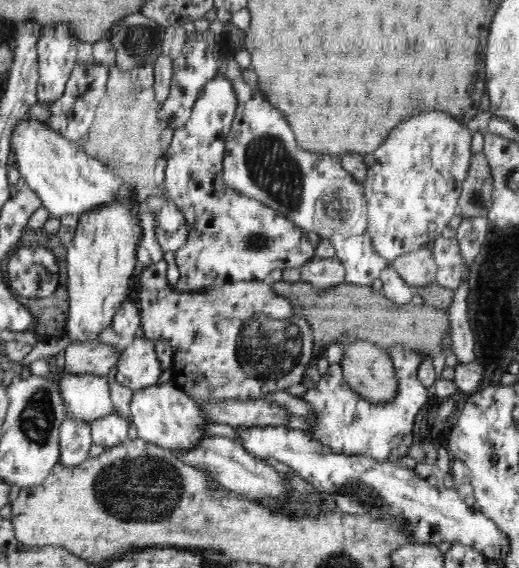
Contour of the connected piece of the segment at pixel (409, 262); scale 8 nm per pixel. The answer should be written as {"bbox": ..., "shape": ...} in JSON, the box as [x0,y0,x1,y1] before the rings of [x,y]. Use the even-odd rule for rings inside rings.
{"bbox":[391,246,437,287],"shape":[[[427,246],[396,258],[391,266],[412,287],[427,285],[435,279],[437,272],[437,263],[432,250]]]}

